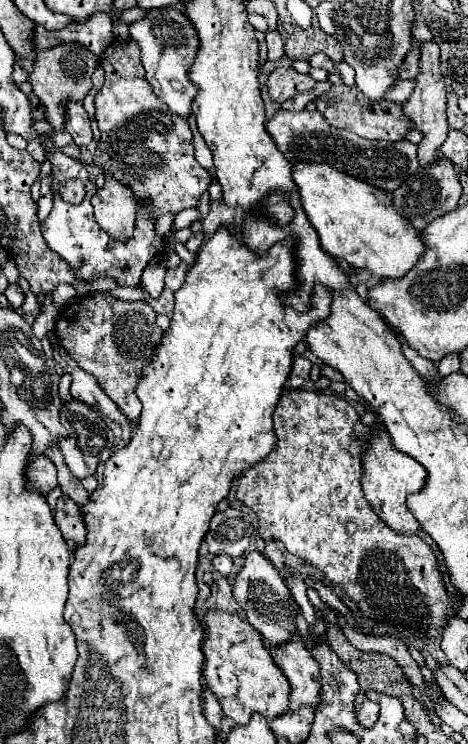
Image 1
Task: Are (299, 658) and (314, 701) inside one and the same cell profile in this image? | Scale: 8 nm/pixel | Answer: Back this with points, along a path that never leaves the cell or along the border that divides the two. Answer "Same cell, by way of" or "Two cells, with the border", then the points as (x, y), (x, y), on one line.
Same cell, by way of (310, 693)

